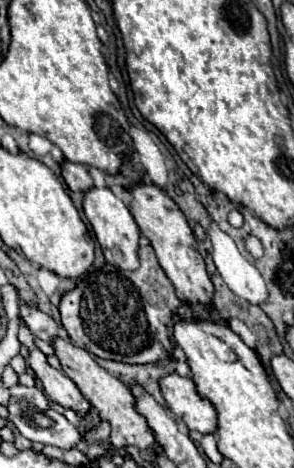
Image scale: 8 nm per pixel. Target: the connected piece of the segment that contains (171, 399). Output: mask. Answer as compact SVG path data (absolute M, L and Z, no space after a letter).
M168 373L160 379L160 391L168 409L180 417L190 431L198 431L202 435L216 431L216 411L210 401L196 393L192 379Z

